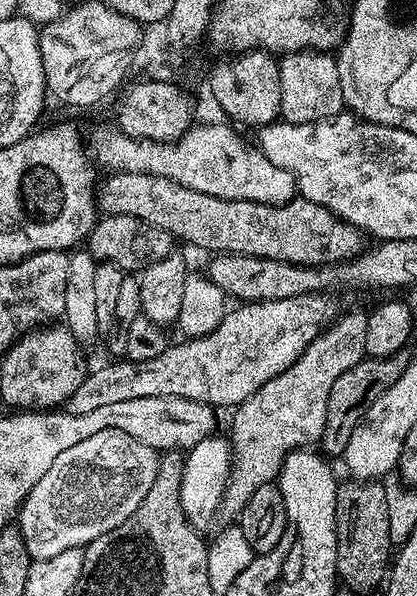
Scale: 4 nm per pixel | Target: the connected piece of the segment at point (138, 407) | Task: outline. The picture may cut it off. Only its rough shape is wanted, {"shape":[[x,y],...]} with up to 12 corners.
{"shape":[[135,397],[93,410],[159,453],[218,430],[212,403]]}

